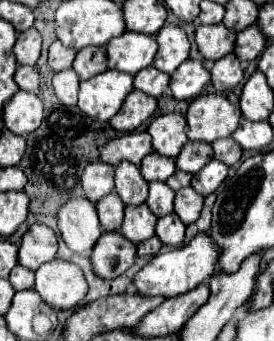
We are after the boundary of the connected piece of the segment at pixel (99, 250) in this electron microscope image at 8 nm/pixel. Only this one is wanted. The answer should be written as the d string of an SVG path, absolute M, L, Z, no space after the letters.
M112 231L100 235L92 249L90 263L94 275L100 279L116 279L134 265L134 257L136 245L130 243L120 231Z

